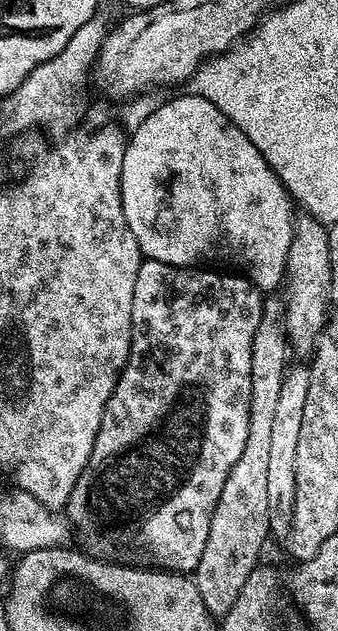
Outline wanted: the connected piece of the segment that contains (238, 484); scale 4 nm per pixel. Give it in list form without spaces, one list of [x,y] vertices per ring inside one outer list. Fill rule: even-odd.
[[[264,296],[261,323],[257,323],[257,331],[253,331],[253,347],[249,359],[251,390],[249,391],[249,431],[245,435],[245,447],[237,458],[237,463],[233,463],[229,471],[229,479],[225,479],[225,487],[221,487],[221,499],[217,499],[217,507],[209,523],[209,539],[205,539],[205,551],[201,551],[201,563],[197,563],[193,574],[197,591],[201,591],[201,603],[205,603],[205,607],[212,615],[222,615],[229,611],[229,607],[233,607],[237,595],[241,595],[241,587],[245,587],[245,579],[249,579],[251,572],[260,564],[259,552],[262,551],[263,544],[269,541],[271,532],[268,498],[269,450],[277,398],[281,396],[281,383],[287,376],[289,368],[287,327],[283,323],[284,308],[285,301],[282,296]]]

